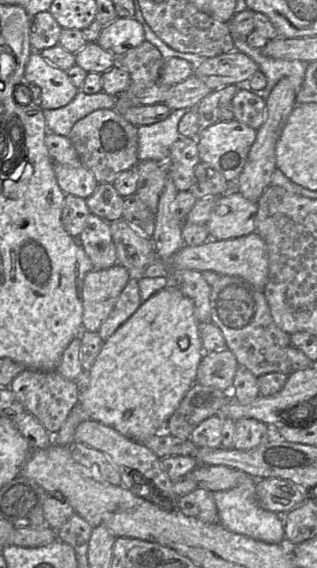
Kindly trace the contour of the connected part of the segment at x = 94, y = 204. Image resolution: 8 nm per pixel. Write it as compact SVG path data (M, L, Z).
M100 183L96 190L86 198L91 214L97 215L108 223L123 218L124 197L122 197L113 183Z

